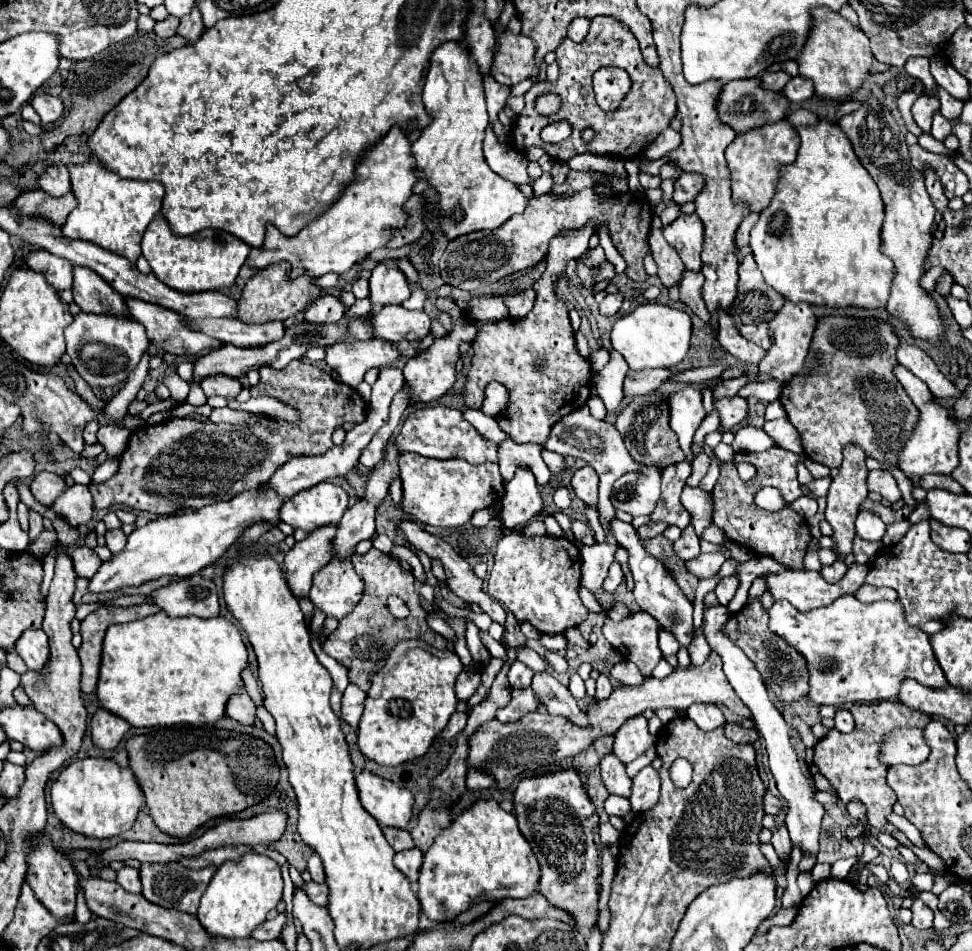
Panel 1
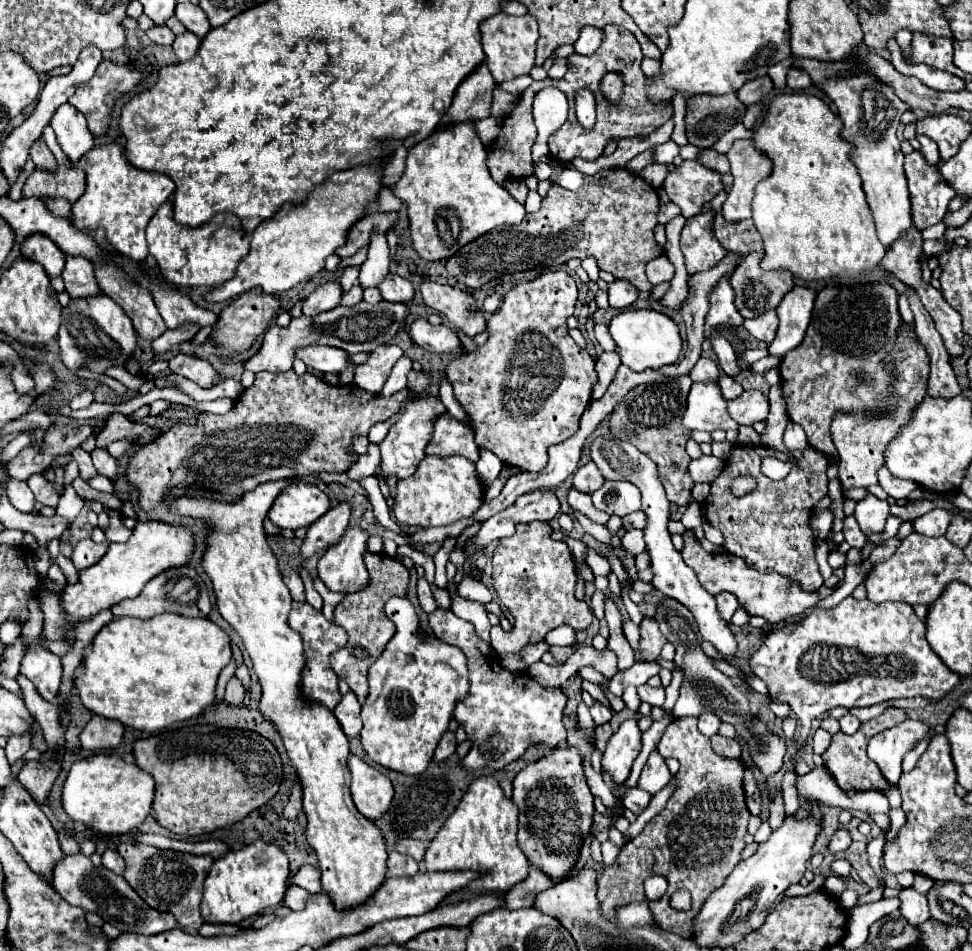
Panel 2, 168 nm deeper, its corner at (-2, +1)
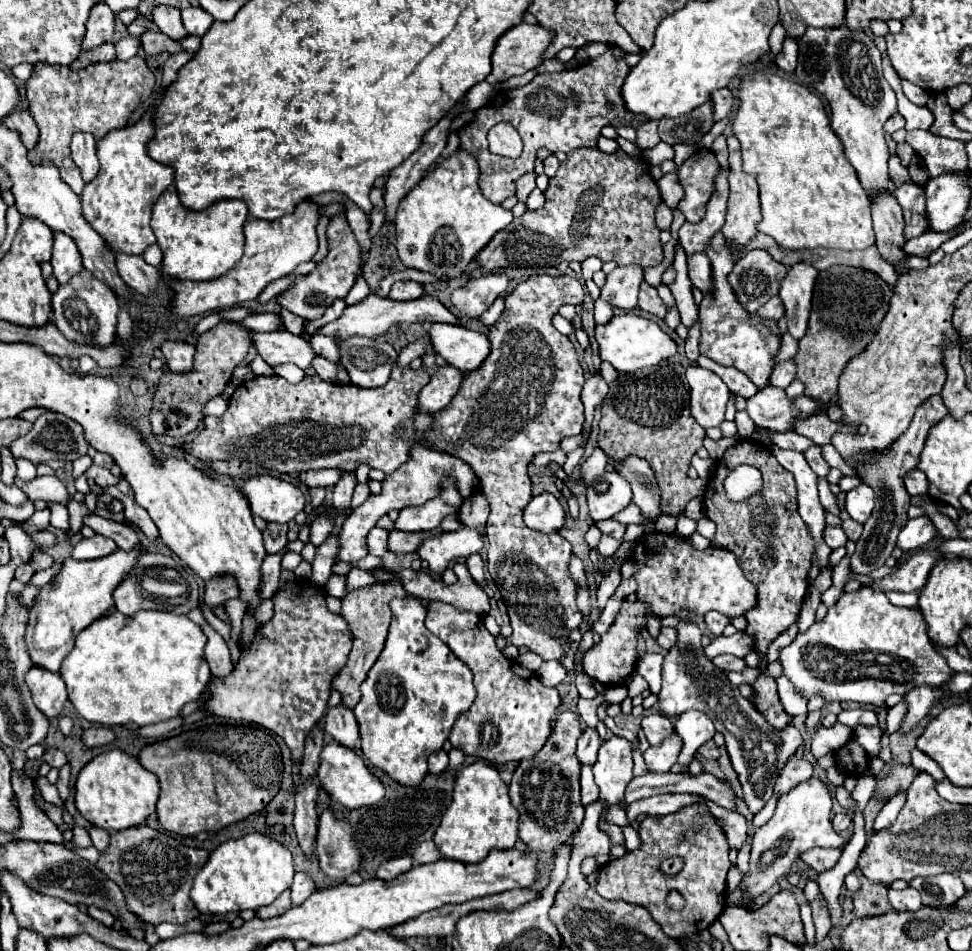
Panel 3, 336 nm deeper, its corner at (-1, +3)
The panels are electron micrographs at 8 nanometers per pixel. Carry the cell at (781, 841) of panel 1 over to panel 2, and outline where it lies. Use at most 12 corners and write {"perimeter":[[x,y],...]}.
{"perimeter":[[782,791],[772,793],[768,823],[772,829],[782,825],[784,797]]}

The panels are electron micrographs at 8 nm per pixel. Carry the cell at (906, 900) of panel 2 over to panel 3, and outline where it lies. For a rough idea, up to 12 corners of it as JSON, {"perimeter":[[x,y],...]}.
{"perimeter":[[891,889],[889,903],[895,911],[921,909],[917,889]]}

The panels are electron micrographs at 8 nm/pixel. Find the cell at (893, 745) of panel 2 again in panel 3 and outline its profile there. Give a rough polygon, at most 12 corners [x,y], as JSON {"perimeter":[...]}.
{"perimeter":[[855,727],[853,733],[871,757],[879,757],[881,729]]}

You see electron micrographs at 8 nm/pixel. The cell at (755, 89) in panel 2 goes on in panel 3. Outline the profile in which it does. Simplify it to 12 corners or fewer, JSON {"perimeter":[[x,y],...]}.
{"perimeter":[[723,87],[713,93],[715,119],[721,121],[731,113],[735,97]]}

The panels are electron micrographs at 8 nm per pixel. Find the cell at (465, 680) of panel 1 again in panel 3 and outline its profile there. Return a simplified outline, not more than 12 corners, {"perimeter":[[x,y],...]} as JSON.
{"perimeter":[[431,601],[425,625],[475,675],[453,747],[535,757],[557,689],[507,659],[475,613]]}

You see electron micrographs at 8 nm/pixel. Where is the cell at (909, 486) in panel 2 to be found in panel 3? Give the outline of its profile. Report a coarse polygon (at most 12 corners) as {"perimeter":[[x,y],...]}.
{"perimeter":[[919,469],[905,475],[905,489],[913,495],[927,493],[927,477]]}

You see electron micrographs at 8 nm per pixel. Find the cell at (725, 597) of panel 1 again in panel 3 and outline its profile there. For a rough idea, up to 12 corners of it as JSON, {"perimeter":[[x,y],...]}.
{"perimeter":[[705,613],[707,629],[721,635],[729,623],[725,613]]}

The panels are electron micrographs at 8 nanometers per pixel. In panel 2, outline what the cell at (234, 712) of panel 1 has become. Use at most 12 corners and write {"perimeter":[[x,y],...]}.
{"perimeter":[[236,677],[226,685],[226,703],[242,705],[244,685]]}

